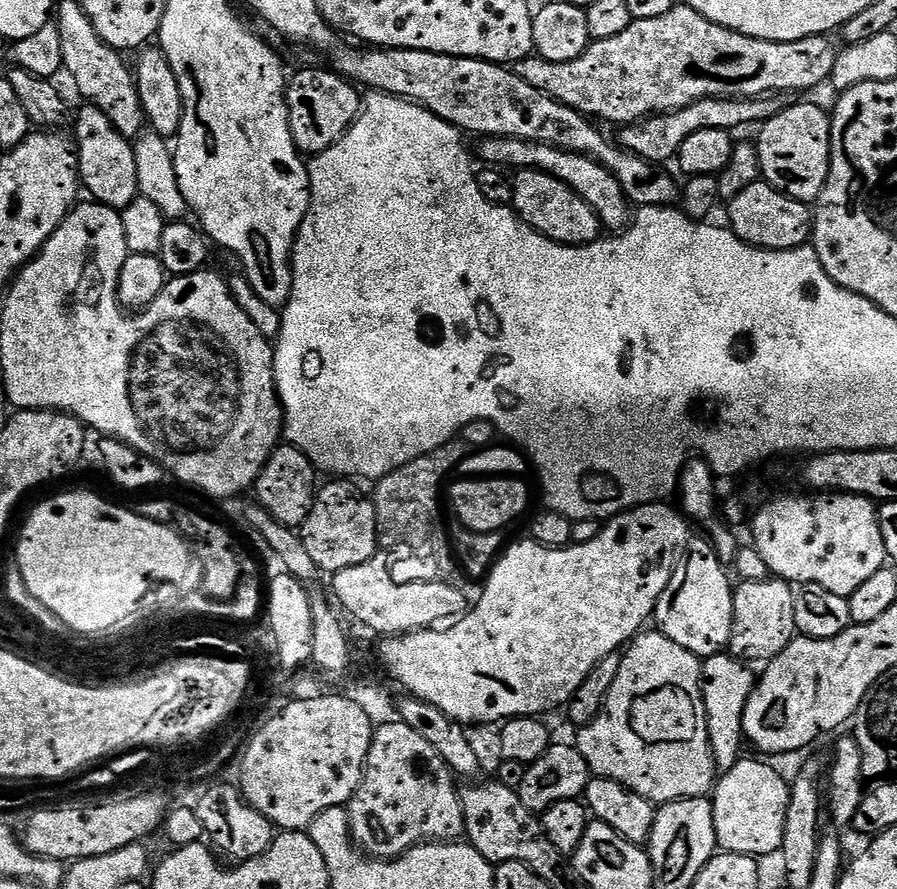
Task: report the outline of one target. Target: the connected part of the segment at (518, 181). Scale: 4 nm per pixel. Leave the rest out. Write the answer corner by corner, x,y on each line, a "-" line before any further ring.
536,168
519,169
511,177
512,202
511,209
520,219
525,220
538,234
559,244
593,244
601,239
602,225
598,214
566,182
554,178
550,174
540,172

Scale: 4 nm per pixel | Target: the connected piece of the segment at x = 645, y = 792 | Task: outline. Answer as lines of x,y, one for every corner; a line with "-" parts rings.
644,630
639,633
623,649
620,657
620,669
618,678
614,678
614,686
610,686
610,694
604,703
604,709
594,718
592,724
579,729
580,737
574,740
575,747
579,748
582,758
586,758
588,771
593,777
601,776
607,780
613,780
619,784
625,784
634,794
642,794
650,803
657,806
668,804
671,800
689,800
699,796
708,796
713,791
714,785
718,779
718,769
716,763
712,760
712,751
708,745
708,727
706,726
706,706
702,702
702,686
700,685
700,665
701,661
690,650
682,650
678,642
670,642
659,630

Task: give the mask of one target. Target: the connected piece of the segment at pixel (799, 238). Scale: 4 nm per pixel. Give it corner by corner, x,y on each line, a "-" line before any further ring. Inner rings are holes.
763,179
756,180
742,194
727,201
728,220
731,231
752,248
765,248
771,252
785,252
791,248
802,248
809,243
814,212
803,200
795,200
782,194

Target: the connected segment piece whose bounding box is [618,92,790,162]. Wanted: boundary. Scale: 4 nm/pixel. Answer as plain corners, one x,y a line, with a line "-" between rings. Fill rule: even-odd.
777,92
766,96
747,96
744,100
719,100
718,98
710,98
709,100
699,100
685,108
679,108
676,112
667,114
657,114
650,116
646,120
639,121
634,124
621,127
619,129
620,137
618,143
621,148
628,148
634,154
638,154
644,160
651,160
653,162
668,162
668,160
677,155
682,146
682,142
686,142
686,138
690,138
690,134
698,134
698,130
718,130
722,129
724,132
732,132
740,128
743,124
753,124
759,126
767,122
770,118
774,118
782,109
788,107
790,103
789,93

